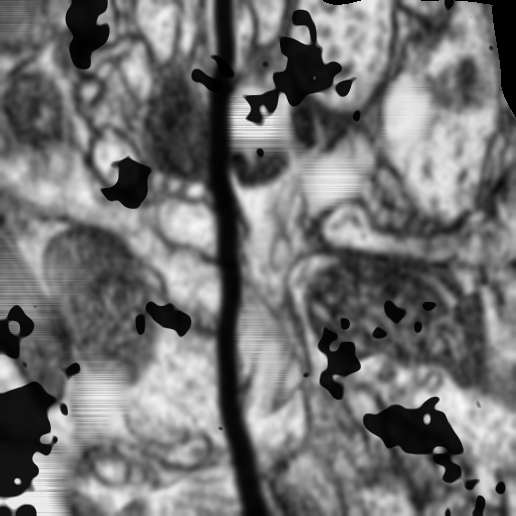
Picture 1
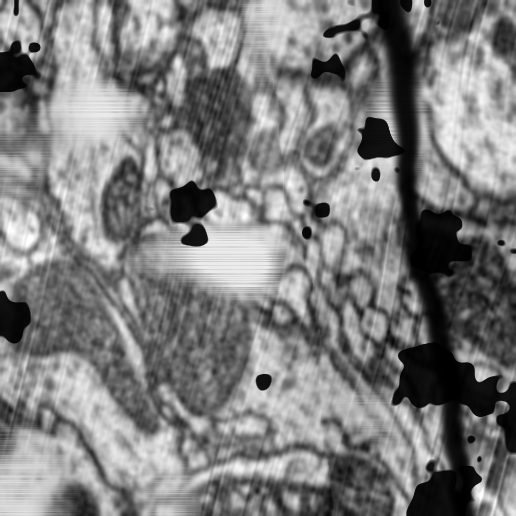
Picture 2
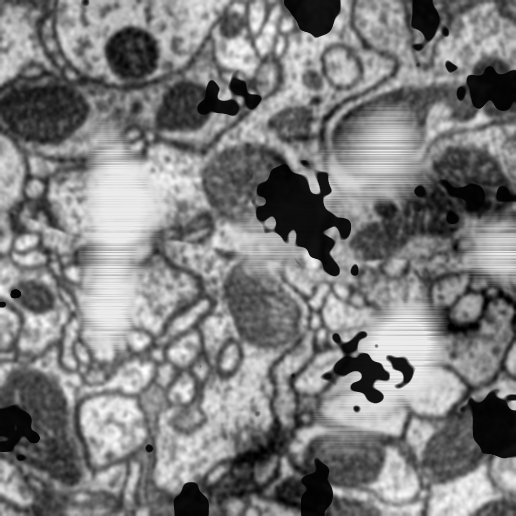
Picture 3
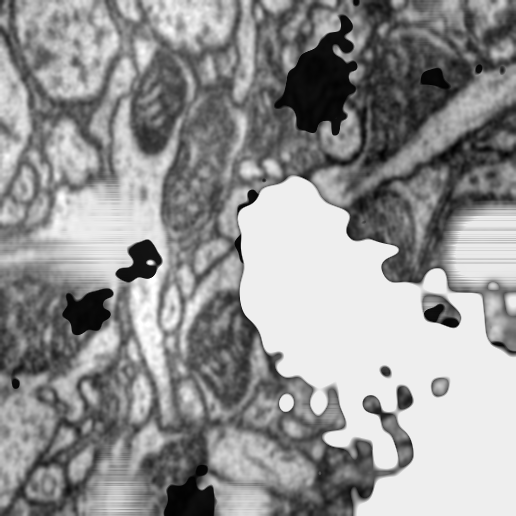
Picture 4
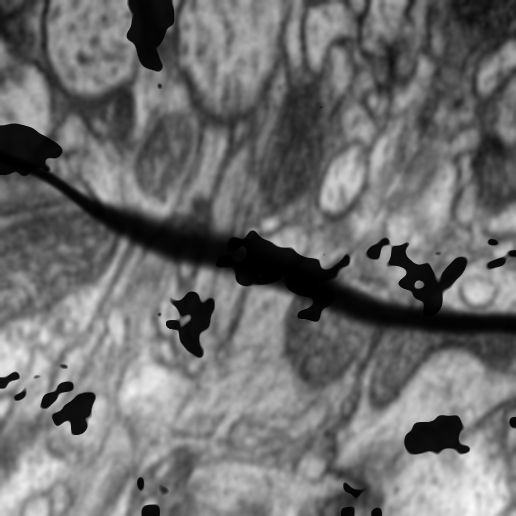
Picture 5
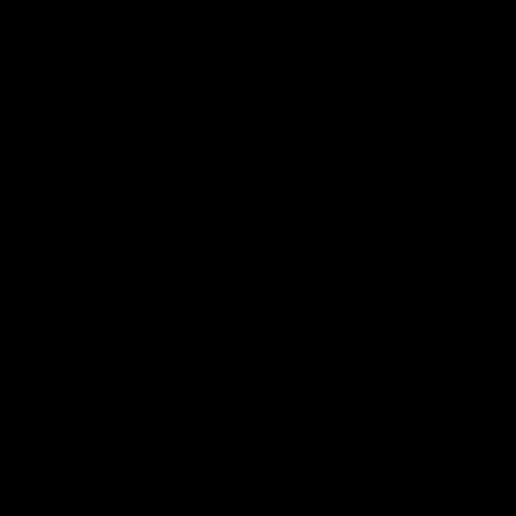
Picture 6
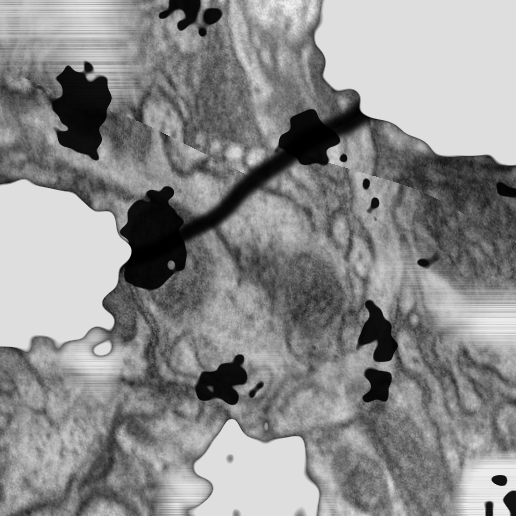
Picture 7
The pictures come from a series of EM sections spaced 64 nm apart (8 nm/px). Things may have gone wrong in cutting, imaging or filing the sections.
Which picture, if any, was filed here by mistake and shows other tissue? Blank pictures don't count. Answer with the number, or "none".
3

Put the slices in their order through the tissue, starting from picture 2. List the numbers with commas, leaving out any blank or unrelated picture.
2, 5, 1, 7, 4

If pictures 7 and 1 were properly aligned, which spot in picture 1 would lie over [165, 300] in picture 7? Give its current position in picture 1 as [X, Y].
[98, 360]

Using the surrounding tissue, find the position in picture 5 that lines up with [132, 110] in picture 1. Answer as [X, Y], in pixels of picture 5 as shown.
[335, 123]

